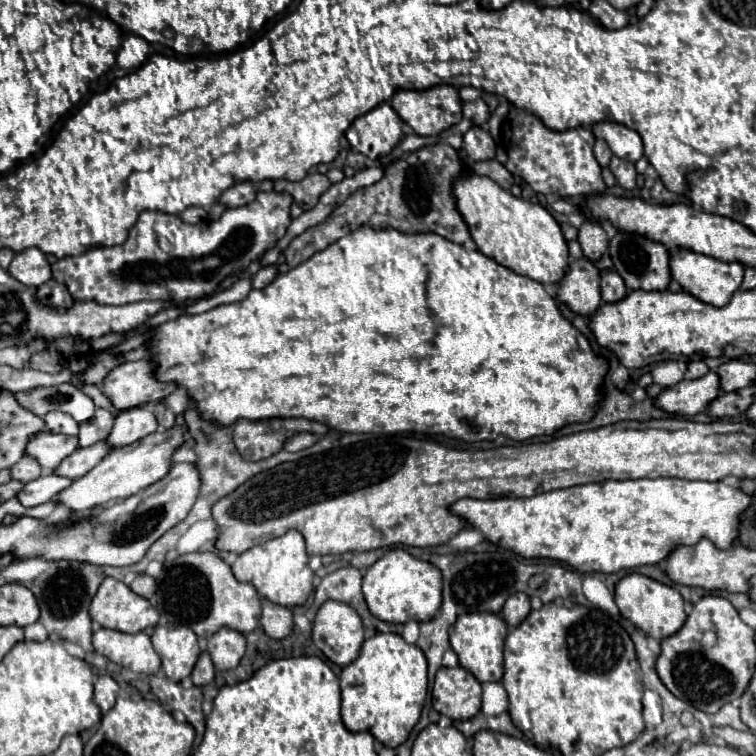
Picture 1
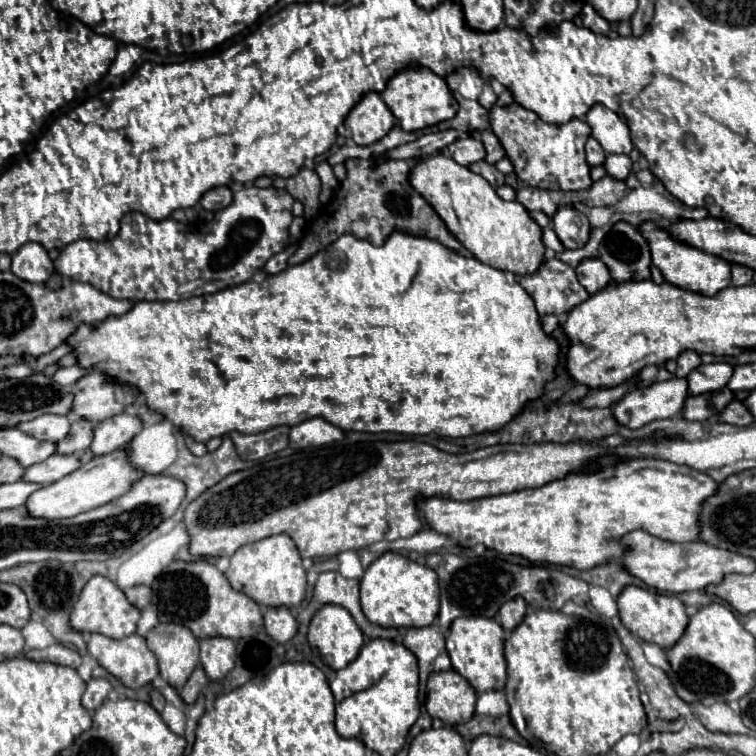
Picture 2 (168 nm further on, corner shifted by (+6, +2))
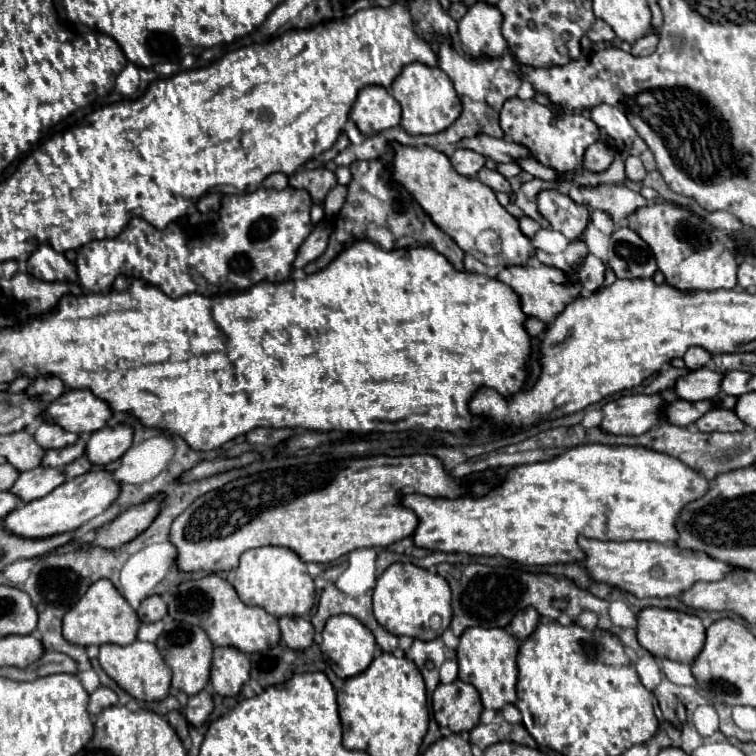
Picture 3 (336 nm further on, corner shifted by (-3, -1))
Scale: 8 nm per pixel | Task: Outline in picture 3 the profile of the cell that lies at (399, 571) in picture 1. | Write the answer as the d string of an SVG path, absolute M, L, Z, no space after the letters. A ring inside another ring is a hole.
M394 563L376 581L374 617L392 635L398 635L398 637L410 635L410 637L422 639L422 641L436 639L450 625L450 619L452 619L450 587L448 587L446 579L438 573L430 573L428 569L416 567L412 563ZM434 615L438 615L442 619L442 625L432 625Z

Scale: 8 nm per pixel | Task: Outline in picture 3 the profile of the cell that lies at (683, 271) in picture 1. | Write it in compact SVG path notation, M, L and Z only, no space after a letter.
M654 203L632 213L628 217L628 227L650 245L658 269L664 273L668 285L682 291L716 291L736 287L738 263L734 249L728 247L728 237L702 217L694 215L694 211L672 203Z

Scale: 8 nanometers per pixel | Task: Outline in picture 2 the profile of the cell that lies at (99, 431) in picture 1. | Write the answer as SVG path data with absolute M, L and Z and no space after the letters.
M77 418L73 424L71 424L71 430L69 430L69 436L61 442L57 442L57 454L81 454L83 450L89 448L93 440L93 424L85 424L85 420Z

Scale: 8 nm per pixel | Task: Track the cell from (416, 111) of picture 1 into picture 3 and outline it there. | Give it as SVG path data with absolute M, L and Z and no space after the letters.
M410 63L402 69L402 73L394 79L390 87L390 95L400 103L402 107L402 127L410 135L428 135L428 133L440 133L458 115L462 113L462 103L458 99L458 93L448 79L448 75L438 67L428 67L424 63Z

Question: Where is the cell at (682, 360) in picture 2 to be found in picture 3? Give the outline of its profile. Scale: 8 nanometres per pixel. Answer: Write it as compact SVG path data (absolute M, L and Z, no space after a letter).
M690 347L686 351L686 355L684 355L684 363L686 363L686 367L690 371L706 367L710 363L710 359L712 359L712 355L706 349L702 349L702 347Z

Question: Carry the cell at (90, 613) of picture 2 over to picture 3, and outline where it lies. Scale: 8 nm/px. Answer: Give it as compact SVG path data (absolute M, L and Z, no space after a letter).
M96 581L86 595L64 615L64 637L76 645L102 645L102 643L116 643L116 645L130 645L136 641L140 627L140 619L136 611L126 603L126 599L118 593L118 589L108 581Z

